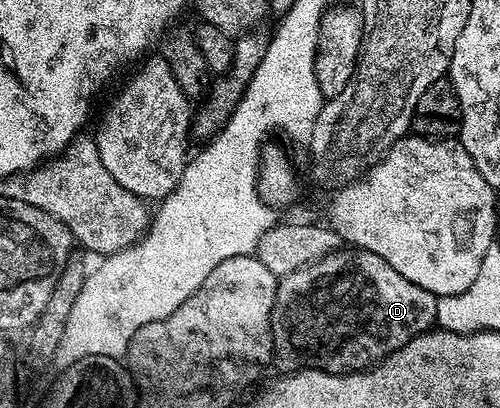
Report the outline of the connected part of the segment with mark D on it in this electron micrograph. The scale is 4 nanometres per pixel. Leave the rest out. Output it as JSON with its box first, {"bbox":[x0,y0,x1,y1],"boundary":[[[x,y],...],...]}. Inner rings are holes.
{"bbox":[272,249,437,375],"boundary":[[[337,249],[279,276],[272,341],[277,352],[297,351],[324,359],[323,366],[335,375],[367,371],[414,336],[433,330],[437,298],[402,277],[378,253]]]}

